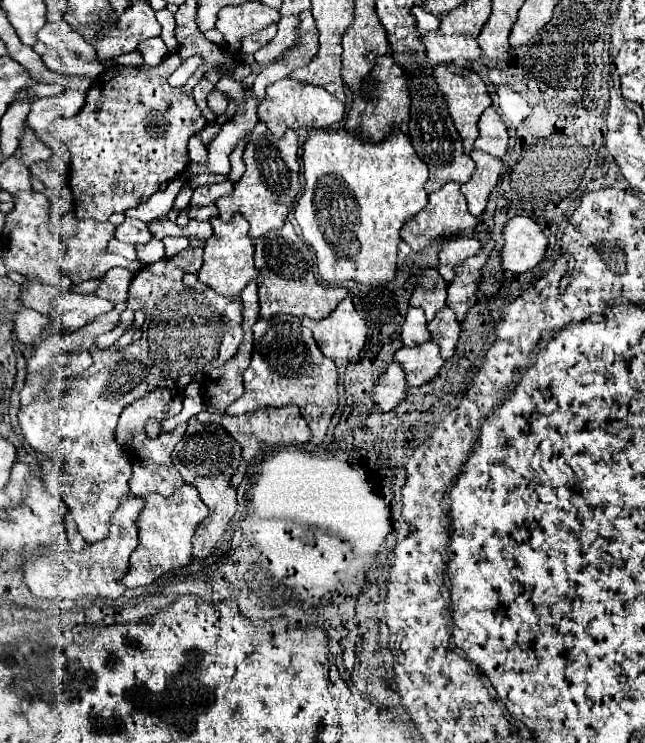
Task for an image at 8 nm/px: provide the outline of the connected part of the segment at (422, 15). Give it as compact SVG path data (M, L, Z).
M418 4L412 8L412 14L416 16L416 22L418 22L418 30L420 32L428 32L428 30L436 30L440 20L438 16L430 14L430 12L424 12L424 8L420 8Z

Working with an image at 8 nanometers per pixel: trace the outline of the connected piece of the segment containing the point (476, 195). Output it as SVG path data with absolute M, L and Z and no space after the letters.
M480 150L472 152L472 160L476 162L476 170L472 174L472 180L462 186L462 194L468 200L468 210L474 216L480 216L486 210L490 192L498 184L504 162L486 152L480 152Z

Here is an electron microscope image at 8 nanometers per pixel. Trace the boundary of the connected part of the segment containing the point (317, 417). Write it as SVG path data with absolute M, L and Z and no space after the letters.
M274 316L254 324L252 362L244 372L244 396L226 408L226 414L238 416L256 408L282 408L296 404L312 430L310 444L318 446L326 438L328 424L338 410L338 370L314 342L310 328L294 316Z

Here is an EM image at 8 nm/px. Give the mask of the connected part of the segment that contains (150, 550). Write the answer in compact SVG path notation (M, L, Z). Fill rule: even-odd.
M188 484L182 486L170 498L164 498L160 494L148 494L144 498L144 508L136 520L140 544L130 558L130 572L124 576L122 584L126 588L148 586L162 574L190 564L192 562L192 536L198 524L202 524L206 516L208 516L208 508L202 504L196 488Z

